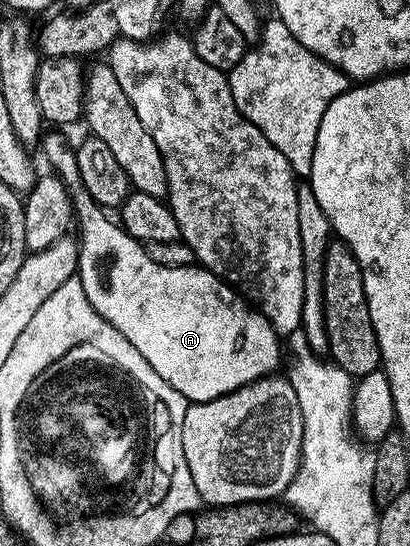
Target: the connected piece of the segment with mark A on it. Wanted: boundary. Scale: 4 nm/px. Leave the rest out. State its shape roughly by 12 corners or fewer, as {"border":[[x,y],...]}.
{"border":[[71,194],[89,304],[188,403],[276,373],[280,335],[222,278],[162,266]]}

